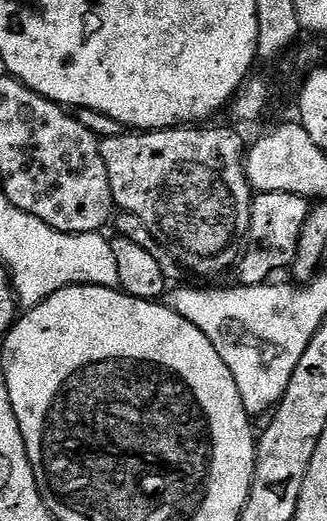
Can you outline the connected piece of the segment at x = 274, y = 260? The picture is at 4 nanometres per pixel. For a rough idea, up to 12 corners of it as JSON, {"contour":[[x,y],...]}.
{"contour":[[254,195],[238,281],[261,286],[295,259],[308,199]]}

